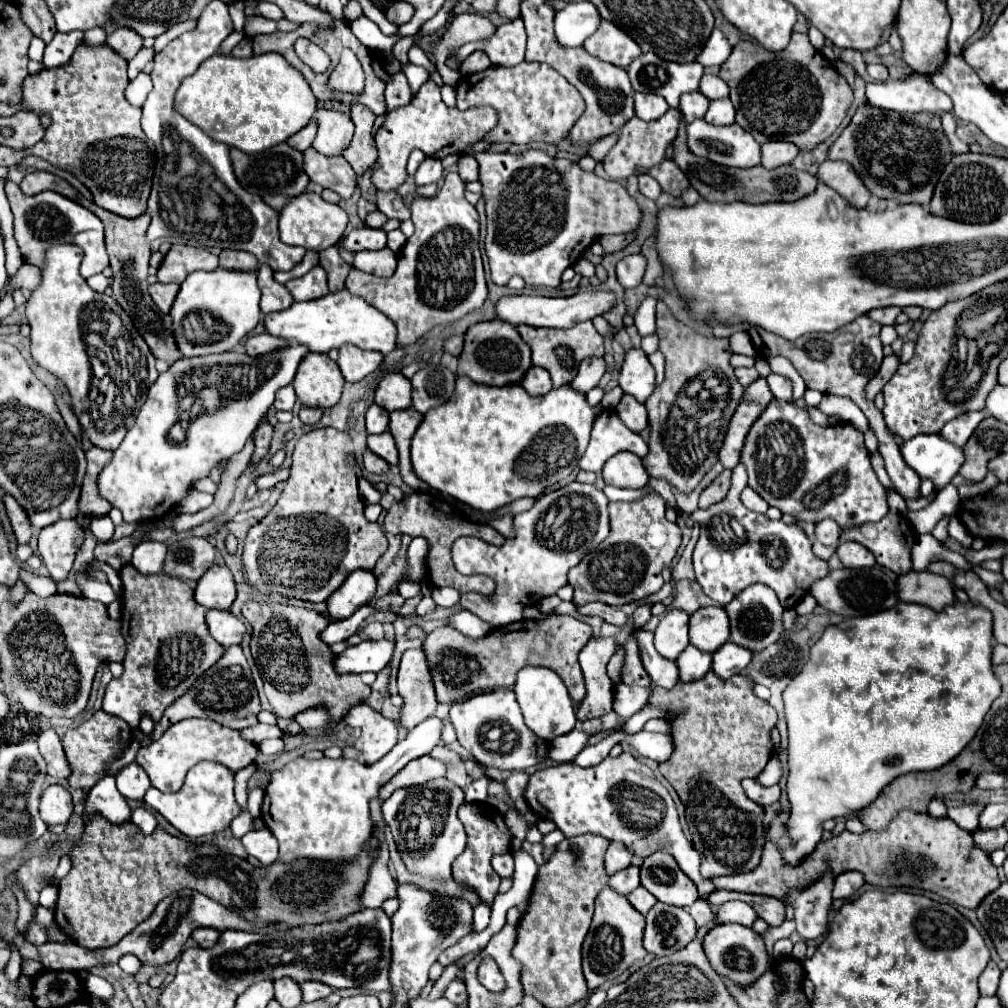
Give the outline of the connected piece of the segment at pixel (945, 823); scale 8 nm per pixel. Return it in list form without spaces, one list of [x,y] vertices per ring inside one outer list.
[[[901,811],[891,825],[885,831],[867,831],[867,833],[851,833],[851,831],[843,831],[841,835],[829,839],[829,841],[821,841],[815,851],[805,859],[805,863],[801,863],[799,867],[787,867],[787,863],[783,863],[781,853],[777,849],[775,843],[769,843],[763,851],[763,859],[761,865],[745,875],[727,875],[727,877],[715,877],[711,879],[715,883],[717,889],[731,889],[731,891],[743,891],[743,893],[759,893],[759,895],[769,895],[769,897],[777,897],[783,899],[785,893],[791,887],[805,887],[813,881],[817,881],[825,867],[831,867],[835,875],[845,873],[845,871],[861,871],[865,875],[865,881],[871,885],[879,885],[879,887],[919,887],[925,891],[933,891],[945,899],[949,899],[955,905],[963,905],[969,909],[975,909],[981,899],[995,891],[999,887],[999,877],[997,877],[997,869],[991,865],[989,857],[985,851],[979,851],[973,845],[971,833],[963,831],[959,825],[955,825],[955,821],[951,819],[935,819],[931,815],[917,815],[911,811]]]

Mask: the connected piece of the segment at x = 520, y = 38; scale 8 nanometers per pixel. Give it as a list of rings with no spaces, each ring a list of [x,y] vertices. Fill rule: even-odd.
[[[515,19],[509,23],[503,23],[497,27],[495,35],[487,41],[479,41],[479,43],[467,43],[463,47],[457,47],[455,53],[451,53],[449,57],[455,61],[465,61],[473,51],[485,51],[491,59],[493,65],[501,65],[501,67],[515,67],[523,61],[525,55],[525,31],[523,31],[523,21]]]

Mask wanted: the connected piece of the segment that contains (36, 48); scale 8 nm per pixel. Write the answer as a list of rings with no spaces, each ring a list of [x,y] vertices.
[[[34,36],[33,39],[31,40],[28,50],[29,58],[37,62],[42,62],[45,47],[46,44],[41,39]]]

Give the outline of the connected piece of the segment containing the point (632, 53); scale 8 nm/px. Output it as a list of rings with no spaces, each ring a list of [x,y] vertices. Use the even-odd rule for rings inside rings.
[[[601,21],[601,27],[585,41],[583,47],[591,55],[619,67],[627,67],[635,57],[641,55],[639,45],[629,35],[619,31],[619,27],[615,27],[611,21]]]

